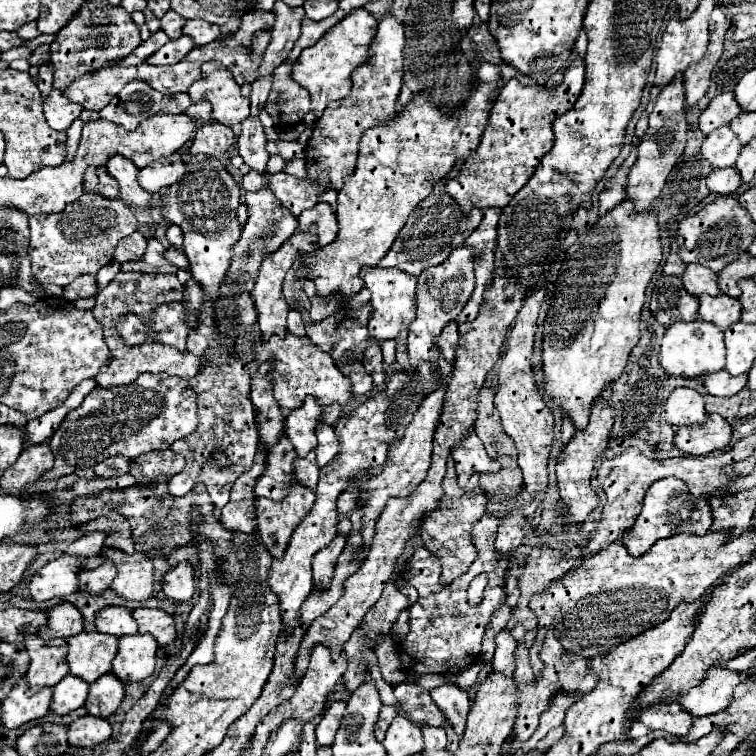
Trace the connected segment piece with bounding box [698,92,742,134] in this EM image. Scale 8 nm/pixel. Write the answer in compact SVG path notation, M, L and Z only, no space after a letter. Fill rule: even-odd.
M726 92L726 94L716 96L716 98L708 104L708 108L700 114L698 126L700 126L700 130L702 130L704 134L710 134L712 130L716 130L716 128L720 128L720 126L730 124L740 112L742 112L742 108L738 106L734 94L732 94L732 92Z

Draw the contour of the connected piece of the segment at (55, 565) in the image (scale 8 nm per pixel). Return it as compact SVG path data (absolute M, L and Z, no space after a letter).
M60 556L48 562L36 572L30 582L30 596L36 602L50 598L64 598L78 590L78 572L82 570L86 558L80 556Z

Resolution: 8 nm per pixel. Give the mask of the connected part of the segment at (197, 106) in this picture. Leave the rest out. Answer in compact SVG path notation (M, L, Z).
M206 100L191 104L185 113L192 118L201 119L204 122L215 122L211 115L211 105Z

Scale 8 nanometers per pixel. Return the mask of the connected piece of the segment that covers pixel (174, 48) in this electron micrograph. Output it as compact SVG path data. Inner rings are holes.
M180 36L176 42L168 42L158 52L154 52L146 62L150 62L150 64L174 64L174 62L182 60L182 56L186 56L194 46L196 44L194 44L194 40L190 40L190 36Z

